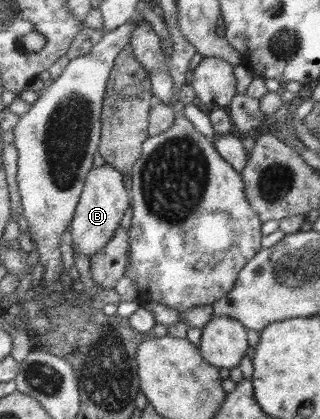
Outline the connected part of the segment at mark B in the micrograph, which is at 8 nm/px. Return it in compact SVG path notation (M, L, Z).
M104 163L94 166L85 176L86 180L79 196L78 206L69 225L71 232L72 248L74 253L91 258L102 250L108 240L114 236L120 227L123 215L128 210L128 192L124 187L123 174L112 165Z

